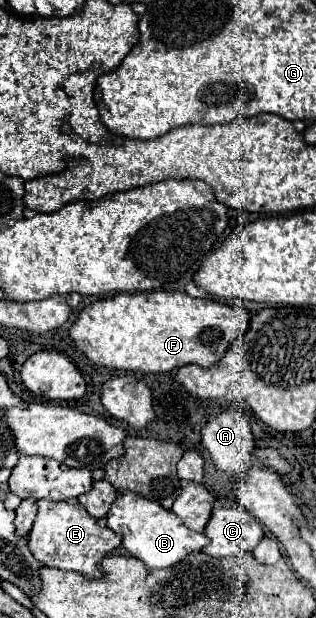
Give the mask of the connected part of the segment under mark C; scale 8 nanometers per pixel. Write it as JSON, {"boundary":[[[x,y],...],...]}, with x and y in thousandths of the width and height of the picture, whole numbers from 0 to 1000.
{"boundary":[[[687,822],[649,851],[661,883],[642,890],[661,900],[744,900],[801,890],[832,871],[832,854],[775,822]]]}

